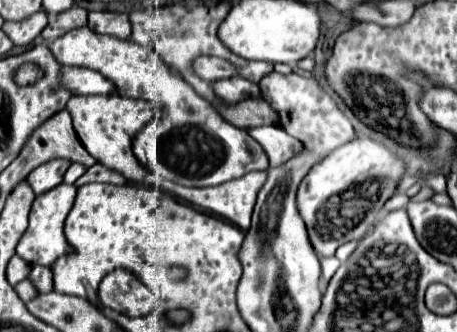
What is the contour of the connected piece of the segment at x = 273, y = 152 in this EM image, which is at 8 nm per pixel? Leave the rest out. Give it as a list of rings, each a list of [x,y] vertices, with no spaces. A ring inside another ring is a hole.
[[[269,125],[269,126],[263,126],[259,127],[259,129],[253,129],[253,131],[249,131],[251,135],[253,135],[253,139],[265,149],[265,153],[267,153],[267,157],[269,157],[269,166],[270,167],[279,167],[281,163],[285,163],[287,159],[291,159],[296,154],[300,153],[303,150],[303,145],[301,142],[287,134],[280,126],[278,125]]]

